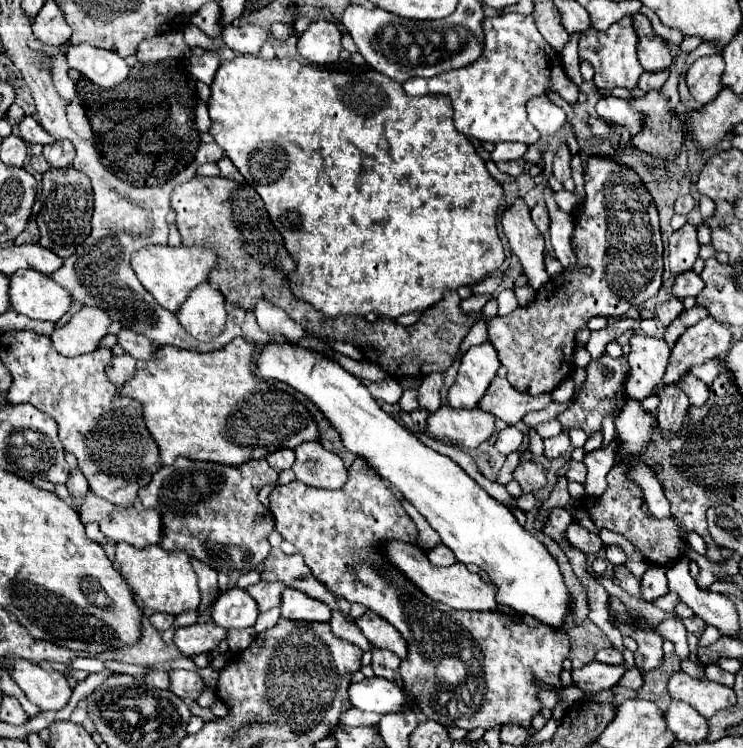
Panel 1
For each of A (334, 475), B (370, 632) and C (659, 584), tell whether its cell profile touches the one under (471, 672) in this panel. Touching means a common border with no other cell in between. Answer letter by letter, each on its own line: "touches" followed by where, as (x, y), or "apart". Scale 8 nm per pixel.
A: touches (324, 487)
B: touches (394, 627)
C: apart

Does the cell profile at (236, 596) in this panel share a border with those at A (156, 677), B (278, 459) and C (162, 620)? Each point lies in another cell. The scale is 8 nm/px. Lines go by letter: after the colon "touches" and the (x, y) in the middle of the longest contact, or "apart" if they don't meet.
A: apart
B: apart
C: apart

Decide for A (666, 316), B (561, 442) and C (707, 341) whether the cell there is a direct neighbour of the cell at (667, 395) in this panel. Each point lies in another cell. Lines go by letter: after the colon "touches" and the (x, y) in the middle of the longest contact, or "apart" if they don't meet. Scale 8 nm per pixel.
A: apart
B: apart
C: touches (669, 384)

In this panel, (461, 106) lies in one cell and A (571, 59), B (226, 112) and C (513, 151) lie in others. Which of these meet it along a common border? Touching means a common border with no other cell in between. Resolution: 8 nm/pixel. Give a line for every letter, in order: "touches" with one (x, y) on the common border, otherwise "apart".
A: touches (565, 71)
B: touches (450, 103)
C: touches (512, 142)

